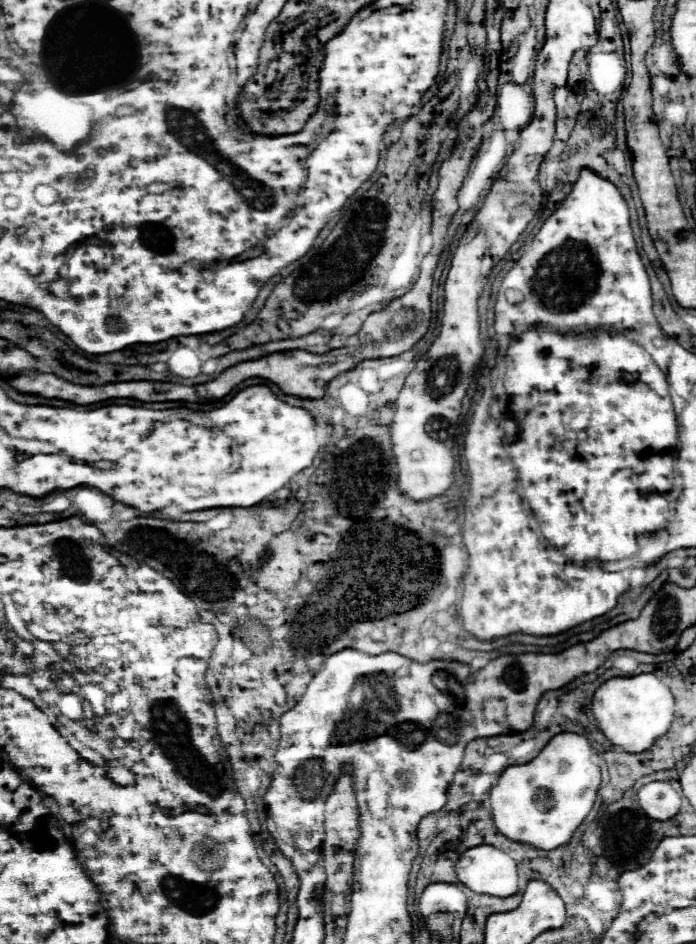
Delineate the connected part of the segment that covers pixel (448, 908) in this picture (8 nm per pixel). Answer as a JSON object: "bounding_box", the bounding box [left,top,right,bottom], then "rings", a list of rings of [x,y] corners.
{"bounding_box":[418,882,466,928],"rings":[[[436,882],[422,892],[418,908],[424,918],[428,918],[432,912],[450,912],[456,916],[456,928],[458,928],[466,914],[466,896],[454,884]]]}

